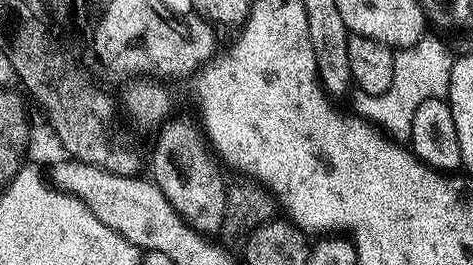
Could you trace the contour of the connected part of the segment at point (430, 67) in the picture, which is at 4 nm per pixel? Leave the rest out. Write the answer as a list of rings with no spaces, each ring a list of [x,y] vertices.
[[[431,36],[420,38],[416,45],[401,47],[393,53],[393,58],[394,77],[391,87],[376,97],[357,91],[353,95],[355,98],[352,104],[357,117],[374,125],[391,139],[404,142],[411,134],[416,108],[425,100],[447,97],[454,58],[442,38],[440,40]]]

